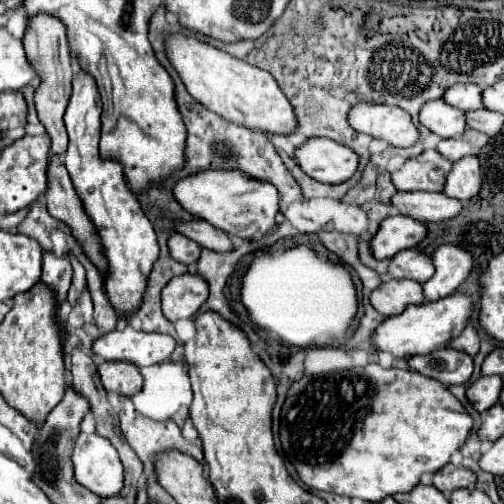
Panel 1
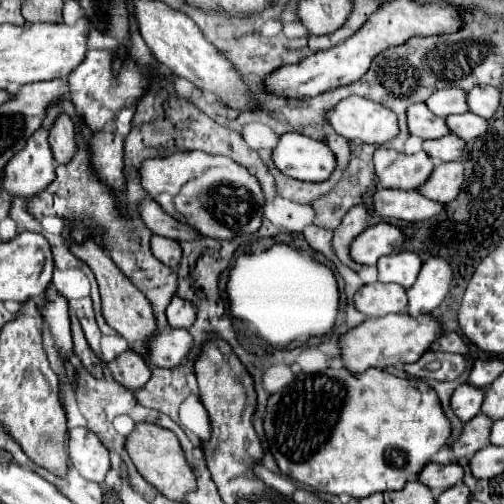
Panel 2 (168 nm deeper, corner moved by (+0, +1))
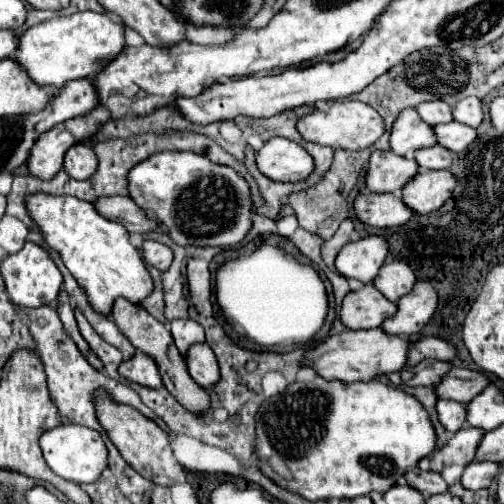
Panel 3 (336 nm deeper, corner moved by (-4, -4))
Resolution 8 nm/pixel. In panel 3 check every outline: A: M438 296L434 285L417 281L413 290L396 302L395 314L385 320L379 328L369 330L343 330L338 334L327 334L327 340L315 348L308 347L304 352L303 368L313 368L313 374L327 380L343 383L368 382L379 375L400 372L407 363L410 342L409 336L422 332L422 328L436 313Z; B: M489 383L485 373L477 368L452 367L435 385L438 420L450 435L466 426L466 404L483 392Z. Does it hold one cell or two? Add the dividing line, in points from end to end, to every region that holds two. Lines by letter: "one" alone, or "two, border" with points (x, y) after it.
A: two, border (380, 327), (387, 334), (400, 335), (407, 339)
B: two, border (437, 399), (452, 399), (465, 405)

